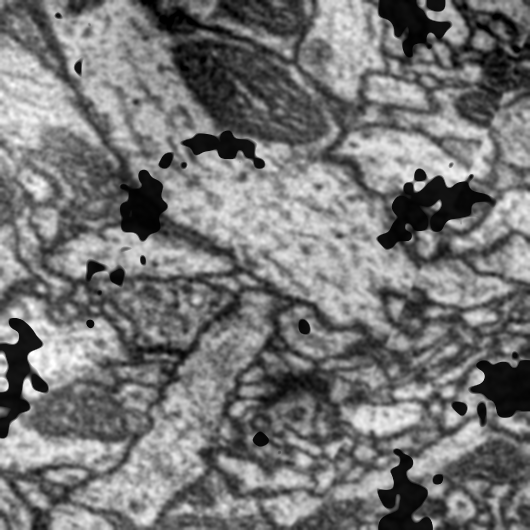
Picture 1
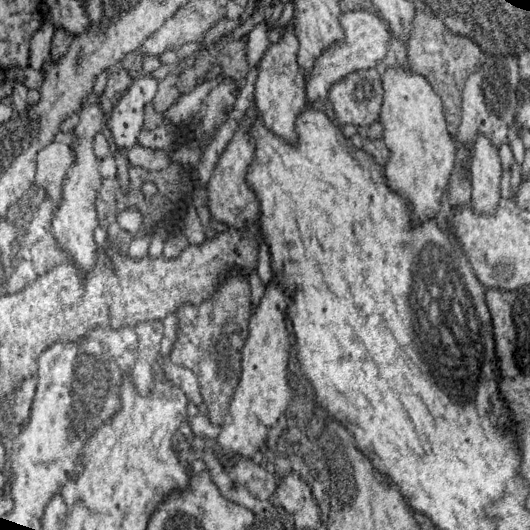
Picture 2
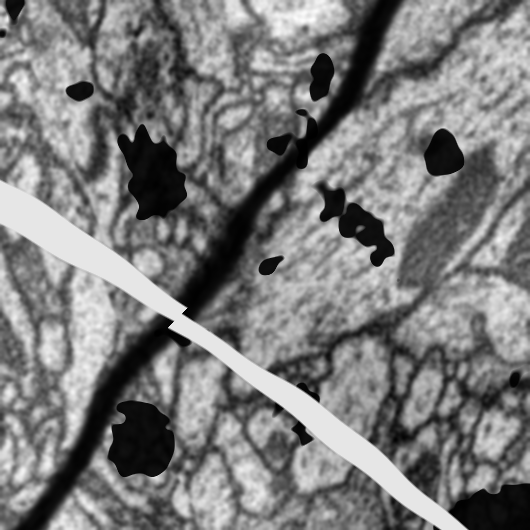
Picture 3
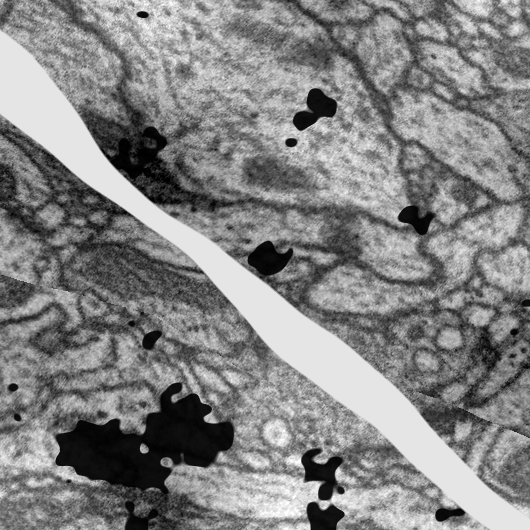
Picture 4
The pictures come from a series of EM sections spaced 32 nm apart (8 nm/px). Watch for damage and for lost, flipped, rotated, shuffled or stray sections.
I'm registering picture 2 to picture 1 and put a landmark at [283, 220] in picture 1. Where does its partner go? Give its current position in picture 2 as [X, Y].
[332, 256]

